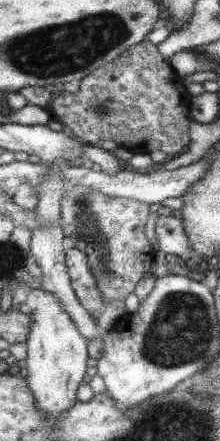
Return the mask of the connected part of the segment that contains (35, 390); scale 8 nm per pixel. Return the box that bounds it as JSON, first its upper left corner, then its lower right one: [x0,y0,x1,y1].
[25,288,88,418]

